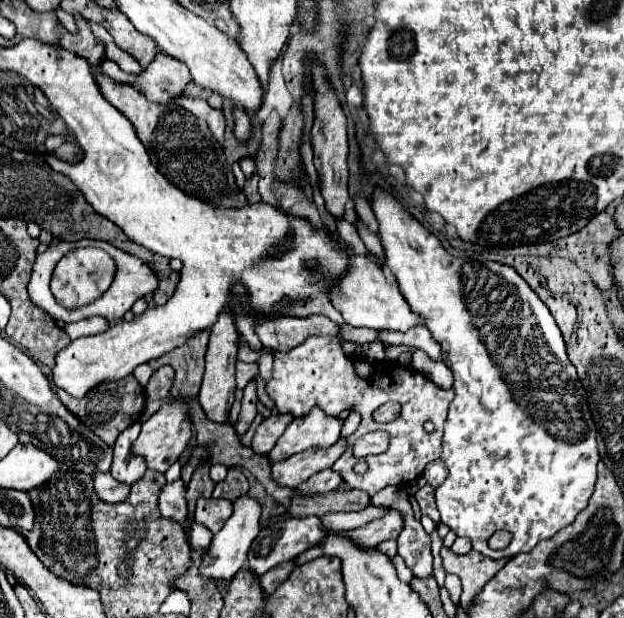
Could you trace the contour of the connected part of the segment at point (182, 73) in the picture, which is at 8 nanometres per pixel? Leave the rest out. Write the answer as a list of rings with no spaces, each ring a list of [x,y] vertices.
[[[157,54],[157,58],[141,74],[123,72],[119,64],[111,60],[101,60],[99,72],[111,76],[113,80],[135,84],[139,92],[143,92],[147,100],[155,104],[173,104],[175,98],[185,92],[187,84],[191,84],[189,68],[165,54]]]

